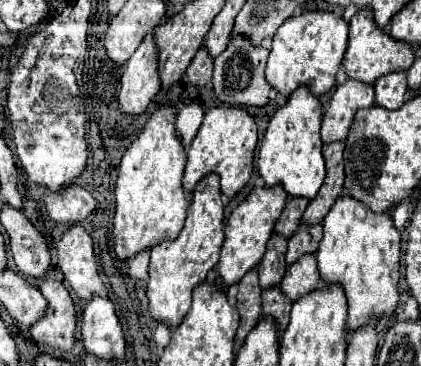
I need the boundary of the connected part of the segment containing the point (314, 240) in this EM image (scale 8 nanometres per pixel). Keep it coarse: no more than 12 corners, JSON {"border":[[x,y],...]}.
{"border":[[300,224],[288,240],[286,264],[318,250],[322,226]]}

